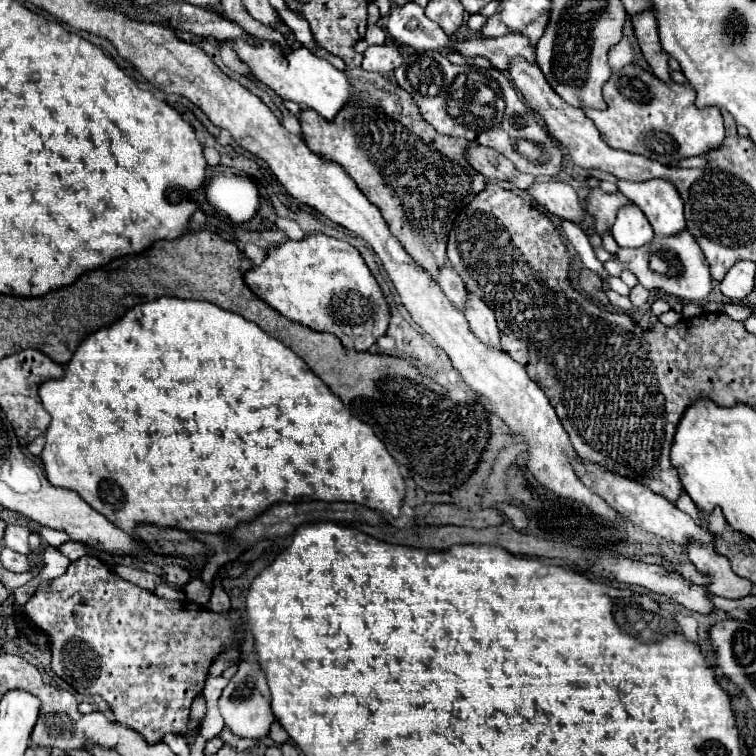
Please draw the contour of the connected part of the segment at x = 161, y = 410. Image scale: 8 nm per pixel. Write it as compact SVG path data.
M158 297L154 301L146 301L142 305L136 305L134 309L128 309L124 317L120 317L118 321L114 321L114 325L110 325L110 329L98 329L98 333L90 333L90 337L86 337L86 341L82 341L82 345L78 345L78 349L74 351L74 357L70 359L70 365L64 367L64 375L60 379L46 379L42 381L42 387L38 389L40 393L40 399L42 399L42 405L44 409L48 411L48 415L52 417L46 433L44 433L44 439L46 439L46 445L44 445L44 451L40 455L42 459L42 465L44 465L44 471L46 471L46 477L48 481L54 485L54 487L64 487L64 489L72 489L76 491L90 507L94 507L98 513L102 513L106 519L110 519L114 525L118 525L122 531L134 535L134 525L138 523L156 523L156 525L162 525L162 527L178 527L182 531L204 531L204 533L226 533L226 531L232 531L240 521L250 521L254 517L258 517L266 507L270 507L272 503L278 503L278 501L288 501L288 503L294 503L294 501L300 501L300 499L320 499L320 501L352 501L352 503L360 503L360 505L366 505L370 509L376 509L380 513L388 513L392 517L398 517L400 515L400 505L402 505L402 499L404 499L404 479L398 471L398 463L394 461L394 457L386 451L386 447L382 445L382 441L374 435L374 431L370 427L366 427L362 421L358 421L356 417L350 415L350 411L344 409L342 401L304 365L302 359L298 359L298 355L294 355L286 345L282 345L278 339L270 337L266 331L258 329L258 325L246 321L244 317L240 315L234 315L230 311L224 311L220 307L216 307L214 303L208 303L208 301L190 301L190 299L178 299L178 297Z

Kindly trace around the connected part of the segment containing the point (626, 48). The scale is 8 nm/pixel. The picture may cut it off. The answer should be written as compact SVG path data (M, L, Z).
M622 37L622 41L614 47L610 47L608 53L608 65L612 69L612 73L616 73L618 69L624 69L626 65L630 65L634 61L634 49L628 37Z

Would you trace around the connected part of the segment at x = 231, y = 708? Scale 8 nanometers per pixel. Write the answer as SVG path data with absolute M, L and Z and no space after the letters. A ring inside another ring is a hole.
M250 653L246 659L240 661L236 677L226 685L218 699L218 711L224 719L224 725L242 739L256 739L260 741L262 737L268 735L268 729L274 721L274 715L270 711L270 691L266 685L266 677L258 663L254 661L254 653Z

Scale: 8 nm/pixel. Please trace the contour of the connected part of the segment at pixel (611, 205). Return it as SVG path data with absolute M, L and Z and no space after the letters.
M590 189L588 197L586 197L586 213L592 217L592 223L580 223L580 229L584 233L596 233L600 237L604 237L606 233L610 233L610 227L614 225L614 217L618 213L618 209L630 205L630 201L620 193L604 193L602 189Z

